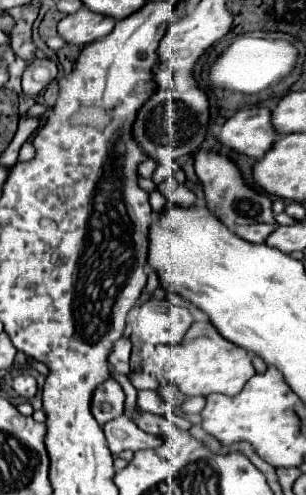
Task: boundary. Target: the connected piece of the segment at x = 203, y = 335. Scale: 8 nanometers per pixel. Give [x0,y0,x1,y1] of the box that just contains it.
[141,320,255,396]

